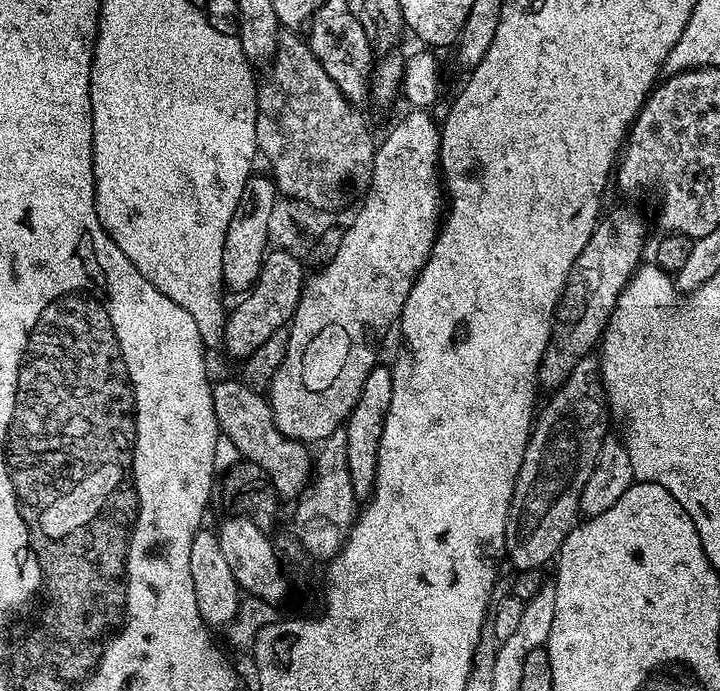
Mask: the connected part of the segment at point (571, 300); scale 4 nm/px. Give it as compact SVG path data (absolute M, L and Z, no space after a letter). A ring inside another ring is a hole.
M616 208L597 223L590 242L582 246L582 254L574 262L568 275L568 287L556 310L556 323L552 326L552 337L542 354L540 363L540 384L548 390L559 388L570 370L584 356L599 345L604 327L612 322L620 295L632 273L640 267L644 252L644 239L648 236L648 224L640 212L632 208Z

